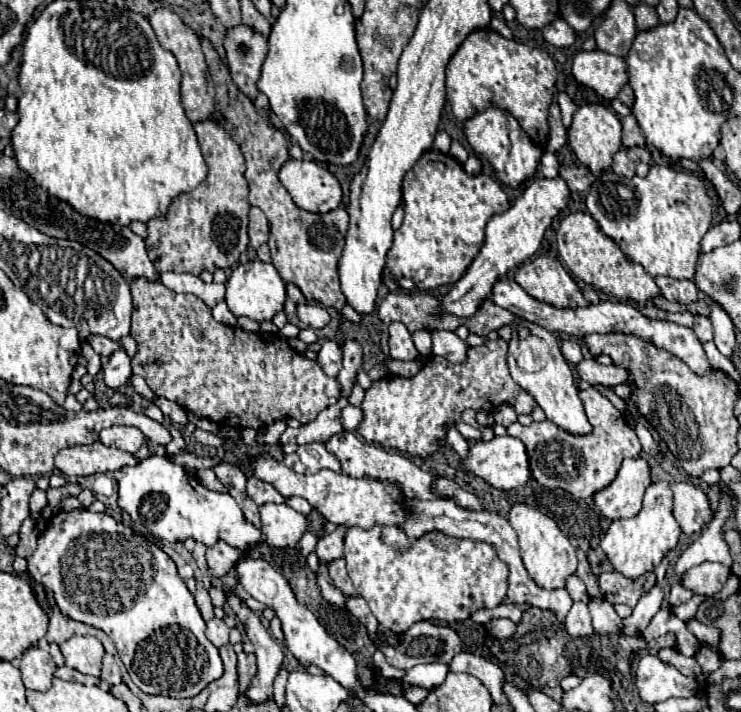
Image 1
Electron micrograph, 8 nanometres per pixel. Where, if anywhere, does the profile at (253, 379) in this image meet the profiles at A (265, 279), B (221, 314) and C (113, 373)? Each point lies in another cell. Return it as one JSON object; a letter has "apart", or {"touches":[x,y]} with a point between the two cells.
{"A":{"touches":[269,333]},"B":{"touches":[220,322]},"C":{"touches":[130,366]}}

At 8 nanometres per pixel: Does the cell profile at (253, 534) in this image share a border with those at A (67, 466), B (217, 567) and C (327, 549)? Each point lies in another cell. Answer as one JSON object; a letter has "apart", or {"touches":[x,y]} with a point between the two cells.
{"A":{"touches":[127,465]},"B":{"touches":[228,544]},"C":"apart"}

